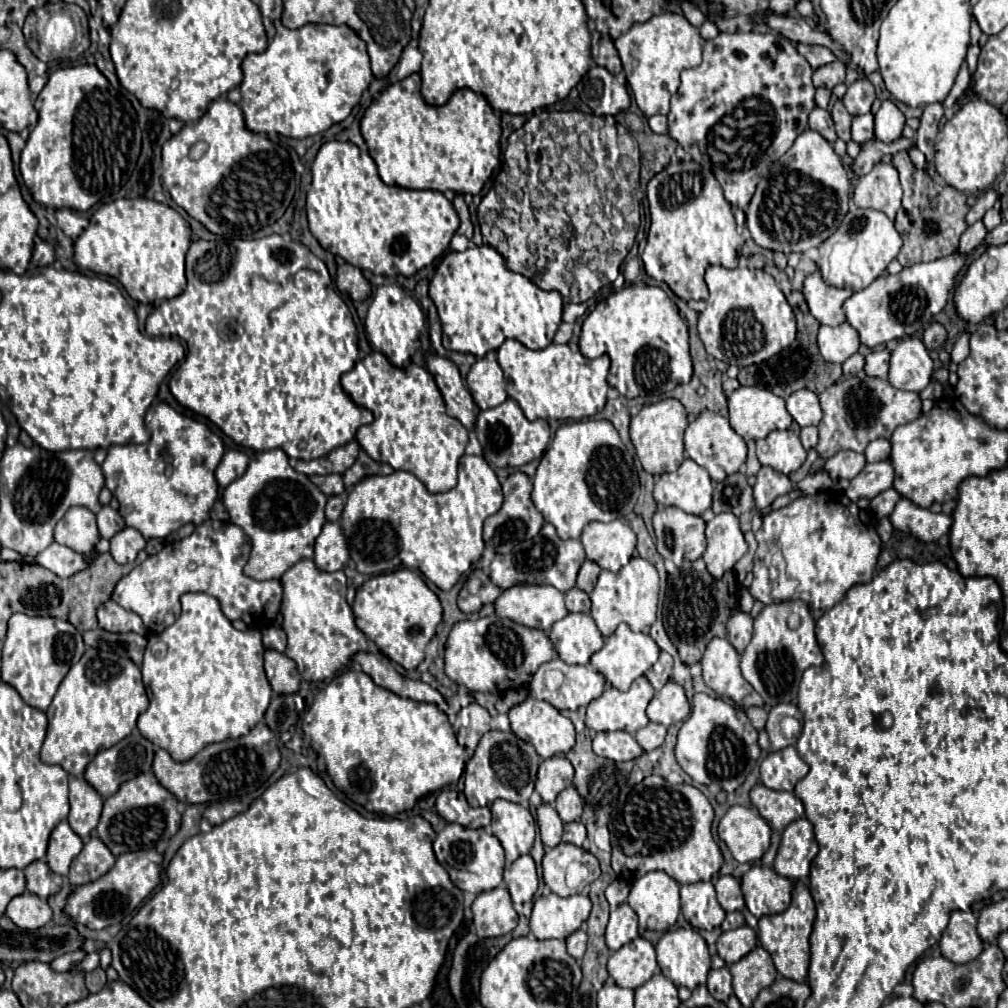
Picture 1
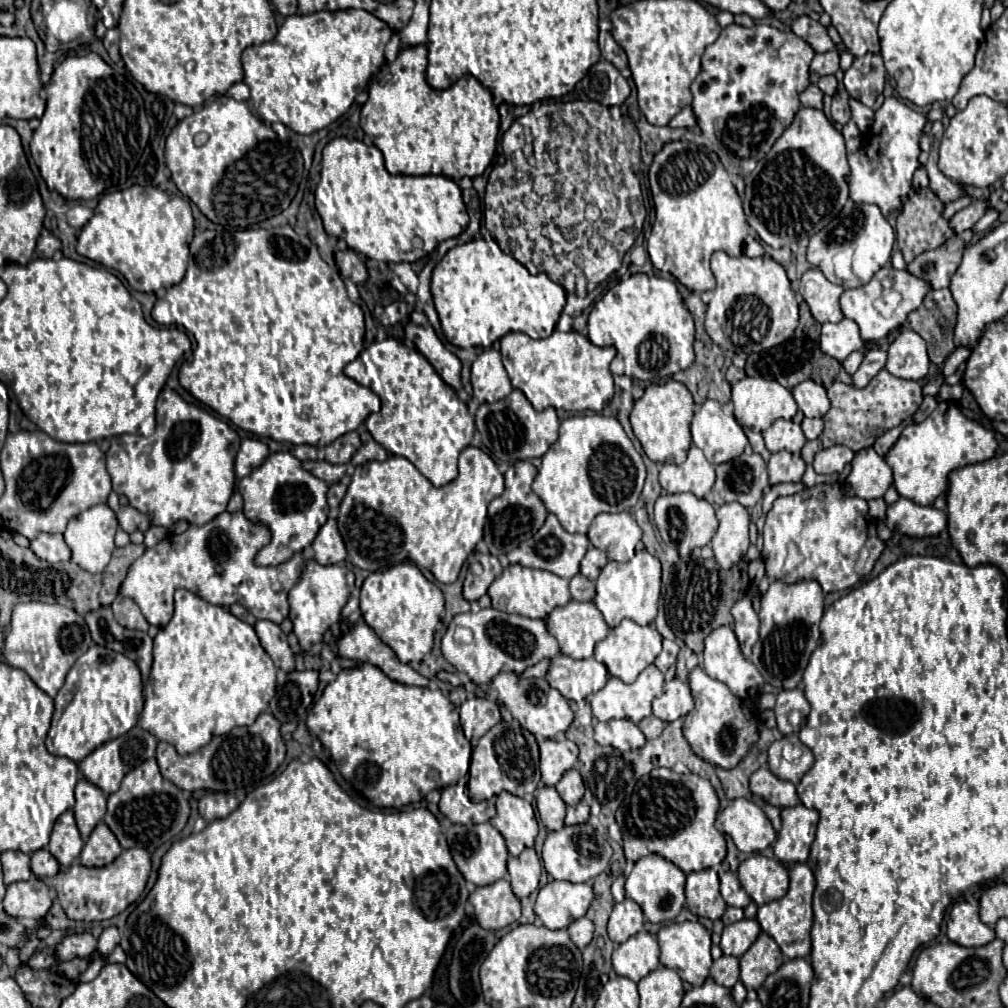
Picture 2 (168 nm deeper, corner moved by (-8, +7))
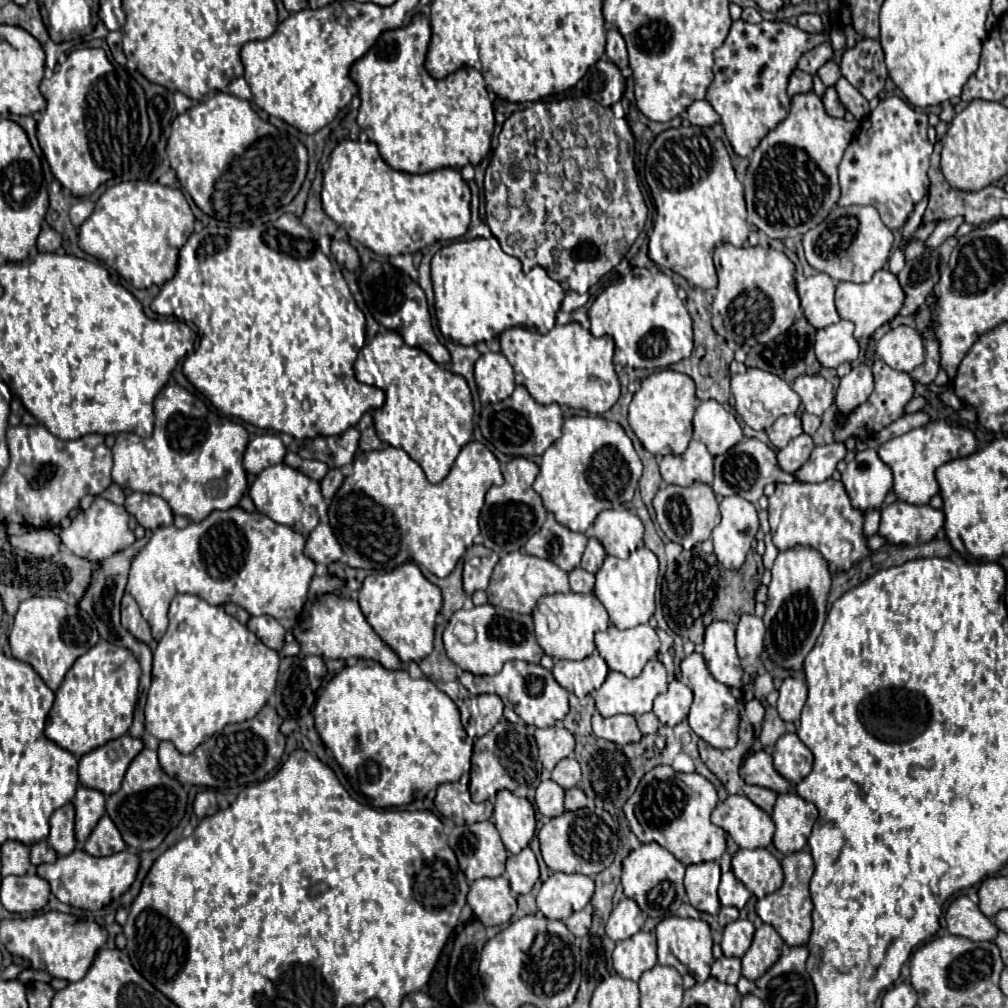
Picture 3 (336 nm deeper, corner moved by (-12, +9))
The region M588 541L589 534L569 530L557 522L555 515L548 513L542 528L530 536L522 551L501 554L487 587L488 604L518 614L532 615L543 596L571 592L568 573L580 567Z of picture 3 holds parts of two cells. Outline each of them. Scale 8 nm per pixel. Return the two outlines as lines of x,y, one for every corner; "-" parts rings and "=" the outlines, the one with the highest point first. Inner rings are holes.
547,514
542,528
524,544
522,551
537,558
551,560
565,573
580,567
589,534
573,532
559,524
555,515
=
514,550
501,554
497,562
486,594
488,604
511,610
518,614
532,615
536,610
540,598
553,594
567,594
571,592
568,573
563,572
551,560
531,556
524,551

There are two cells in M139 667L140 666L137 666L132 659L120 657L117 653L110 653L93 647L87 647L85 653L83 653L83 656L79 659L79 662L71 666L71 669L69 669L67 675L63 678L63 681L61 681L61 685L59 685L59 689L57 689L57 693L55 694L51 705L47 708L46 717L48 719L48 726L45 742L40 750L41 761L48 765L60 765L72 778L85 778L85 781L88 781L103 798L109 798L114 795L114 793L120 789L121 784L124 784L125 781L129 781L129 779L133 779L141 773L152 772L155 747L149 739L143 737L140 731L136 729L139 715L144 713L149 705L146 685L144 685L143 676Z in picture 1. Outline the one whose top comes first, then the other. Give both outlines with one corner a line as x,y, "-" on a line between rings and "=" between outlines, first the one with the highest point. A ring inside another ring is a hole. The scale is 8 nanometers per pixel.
87,647
78,663
71,666
47,708
45,742
40,759
60,765
72,778
84,778
97,752
113,748
136,728
137,719
149,705
140,666
117,653
=
136,728
125,740
113,745
113,748
97,752
96,757
89,763
85,771
85,781
88,781
103,798
109,798
120,789
121,784
133,779
141,773
151,773
155,747
152,742
141,735

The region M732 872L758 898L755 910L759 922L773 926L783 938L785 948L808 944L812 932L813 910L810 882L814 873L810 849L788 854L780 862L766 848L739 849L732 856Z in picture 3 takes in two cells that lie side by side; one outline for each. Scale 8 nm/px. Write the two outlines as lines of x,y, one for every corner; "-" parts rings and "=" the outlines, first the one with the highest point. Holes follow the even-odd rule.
766,848
739,849
732,856
732,872
758,899
777,892
784,882
781,861
=
806,848
801,852
788,854
781,861
784,882
781,888
773,894
758,899
755,910
761,923
769,924
783,938
785,948
806,946
812,932
813,903
810,893
810,882
814,873
814,860
811,850

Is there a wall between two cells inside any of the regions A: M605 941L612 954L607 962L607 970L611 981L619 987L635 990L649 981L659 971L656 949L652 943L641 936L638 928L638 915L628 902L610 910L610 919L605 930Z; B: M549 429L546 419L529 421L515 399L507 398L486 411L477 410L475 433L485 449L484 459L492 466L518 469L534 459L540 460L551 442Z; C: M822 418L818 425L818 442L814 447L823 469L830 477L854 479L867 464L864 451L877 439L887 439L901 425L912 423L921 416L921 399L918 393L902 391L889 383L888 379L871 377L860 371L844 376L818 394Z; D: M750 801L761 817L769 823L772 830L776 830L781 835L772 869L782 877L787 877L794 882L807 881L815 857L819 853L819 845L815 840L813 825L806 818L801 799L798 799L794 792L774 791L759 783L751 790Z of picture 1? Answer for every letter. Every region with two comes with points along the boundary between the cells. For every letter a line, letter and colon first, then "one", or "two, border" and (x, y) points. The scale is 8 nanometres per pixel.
A: two, border (640, 936), (636, 936), (612, 952)
B: one
C: two, border (863, 453), (844, 449), (835, 452), (823, 461)
D: two, border (805, 818), (793, 820), (780, 833)

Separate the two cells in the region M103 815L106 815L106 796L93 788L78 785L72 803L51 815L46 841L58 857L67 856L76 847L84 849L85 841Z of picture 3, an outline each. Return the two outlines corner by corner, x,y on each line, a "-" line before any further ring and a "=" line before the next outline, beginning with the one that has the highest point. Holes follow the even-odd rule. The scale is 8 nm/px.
78,785
72,804
76,812
77,847
84,849
85,841
88,840
95,825
103,815
106,815
106,796
93,788
=
72,803
65,804
51,815
50,832
46,841
57,852
58,857
67,856
76,850
75,818
76,812

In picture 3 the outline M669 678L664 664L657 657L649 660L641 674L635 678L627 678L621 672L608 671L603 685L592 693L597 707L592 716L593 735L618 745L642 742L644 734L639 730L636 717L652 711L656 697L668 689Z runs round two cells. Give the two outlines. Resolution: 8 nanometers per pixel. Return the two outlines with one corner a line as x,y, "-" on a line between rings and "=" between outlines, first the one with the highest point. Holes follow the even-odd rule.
657,657
649,660
641,674
635,678
627,678
621,672
608,671
607,679
603,685
592,693
597,711
604,718
617,714
637,717
652,711
656,697
668,689
669,678
664,664
=
598,711
592,717
593,735
602,741
610,741
618,745
642,742
644,734
639,730
636,717
617,714
604,718

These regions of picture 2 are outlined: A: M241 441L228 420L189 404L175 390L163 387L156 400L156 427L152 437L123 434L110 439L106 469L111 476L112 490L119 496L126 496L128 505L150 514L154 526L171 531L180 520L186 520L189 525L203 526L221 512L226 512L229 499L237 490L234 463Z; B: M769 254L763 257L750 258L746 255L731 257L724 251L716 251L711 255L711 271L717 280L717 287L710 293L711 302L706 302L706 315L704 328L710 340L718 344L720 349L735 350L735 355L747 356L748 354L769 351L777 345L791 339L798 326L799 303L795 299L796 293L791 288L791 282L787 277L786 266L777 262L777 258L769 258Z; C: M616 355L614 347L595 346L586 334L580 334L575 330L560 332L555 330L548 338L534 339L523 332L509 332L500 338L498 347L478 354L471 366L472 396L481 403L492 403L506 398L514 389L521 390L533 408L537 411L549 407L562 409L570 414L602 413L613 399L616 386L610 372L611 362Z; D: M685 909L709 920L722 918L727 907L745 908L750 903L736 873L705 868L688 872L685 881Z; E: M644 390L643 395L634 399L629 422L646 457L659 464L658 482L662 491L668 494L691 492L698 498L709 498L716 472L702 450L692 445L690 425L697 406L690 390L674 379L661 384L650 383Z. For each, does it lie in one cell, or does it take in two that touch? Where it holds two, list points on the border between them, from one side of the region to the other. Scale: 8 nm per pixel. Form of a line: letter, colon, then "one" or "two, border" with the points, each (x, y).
A: one
B: one
C: two, border (498, 347), (502, 366), (508, 375), (513, 389)
D: two, border (719, 873), (720, 896), (728, 906)
E: two, border (691, 444), (688, 447), (684, 460), (680, 463), (665, 462), (659, 464)

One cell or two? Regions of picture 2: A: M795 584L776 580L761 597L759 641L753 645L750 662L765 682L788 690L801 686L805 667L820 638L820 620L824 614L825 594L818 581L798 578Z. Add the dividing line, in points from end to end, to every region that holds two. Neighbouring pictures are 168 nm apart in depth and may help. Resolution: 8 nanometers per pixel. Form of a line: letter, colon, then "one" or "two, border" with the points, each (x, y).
A: one

